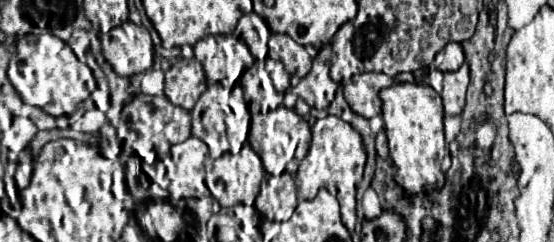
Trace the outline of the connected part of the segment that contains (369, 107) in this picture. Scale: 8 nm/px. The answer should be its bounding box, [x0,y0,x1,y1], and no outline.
[345,72,395,118]

